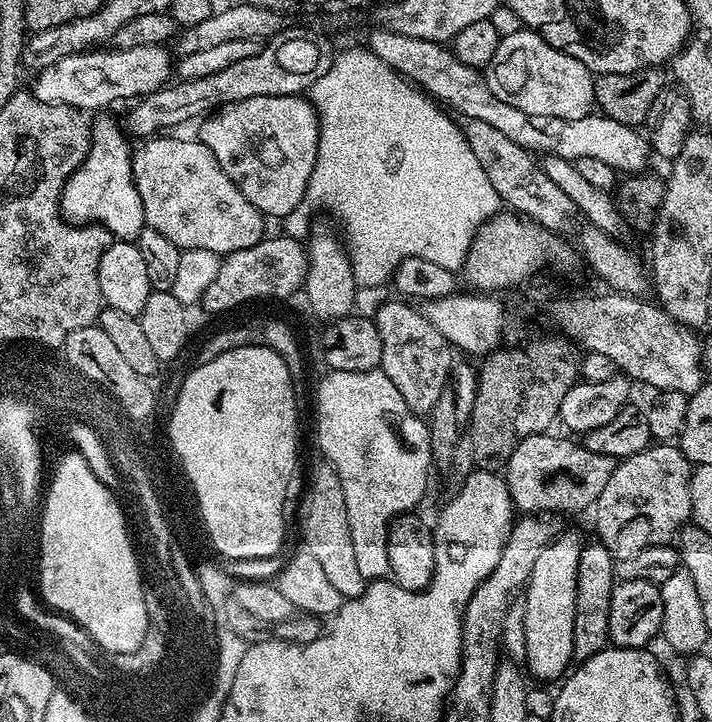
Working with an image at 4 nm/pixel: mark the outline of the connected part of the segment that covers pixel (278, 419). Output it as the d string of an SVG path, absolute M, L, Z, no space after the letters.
M266 346L236 348L208 364L197 363L192 373L184 380L180 393L176 396L176 405L172 408L172 417L168 420L168 440L180 447L182 463L188 464L190 478L196 480L198 498L204 503L202 518L205 520L204 532L212 539L212 544L223 555L232 559L260 559L263 556L274 556L281 551L280 543L284 540L284 499L288 496L288 483L296 472L296 431L300 424L296 421L296 403L298 397L292 385L290 370L282 358Z

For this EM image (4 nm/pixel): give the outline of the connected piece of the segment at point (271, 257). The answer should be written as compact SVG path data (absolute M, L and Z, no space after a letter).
M269 235L246 250L229 252L218 266L218 275L210 282L202 301L202 308L208 312L228 312L239 304L251 300L280 300L292 296L304 287L308 273L308 250L301 241L292 236Z

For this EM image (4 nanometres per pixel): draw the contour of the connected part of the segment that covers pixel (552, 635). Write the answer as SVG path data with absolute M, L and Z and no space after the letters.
M565 531L548 544L538 557L534 570L529 576L526 593L523 597L526 606L526 654L523 663L528 664L527 671L537 676L537 681L548 682L555 676L563 677L573 663L572 643L574 642L574 610L576 609L576 579L580 569L580 550L582 539L576 532Z

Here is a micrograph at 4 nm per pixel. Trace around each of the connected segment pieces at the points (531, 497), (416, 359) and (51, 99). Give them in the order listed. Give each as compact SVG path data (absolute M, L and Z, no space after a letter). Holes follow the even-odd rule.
M553 434L531 436L523 440L503 469L513 509L520 514L561 514L591 509L614 474L617 461L606 454L586 450L583 443L563 440Z
M400 298L393 299L386 301L376 314L374 313L374 321L382 346L379 367L386 374L386 378L390 378L390 382L394 382L398 394L402 394L402 398L406 398L406 406L410 406L412 412L428 414L438 401L438 396L449 383L450 373L454 367L454 359L452 360L454 349L446 338L442 338L442 334L438 330L434 330L434 326L430 326L430 322L419 307L411 308L413 306L411 303Z
M134 46L134 50L113 47L108 50L89 50L70 54L49 68L39 69L35 95L47 104L65 104L71 108L89 110L104 108L112 104L116 96L120 100L135 101L141 96L149 96L165 87L174 76L174 56L164 46ZM116 72L116 88L112 85L112 75ZM173 72L173 76L172 76Z

